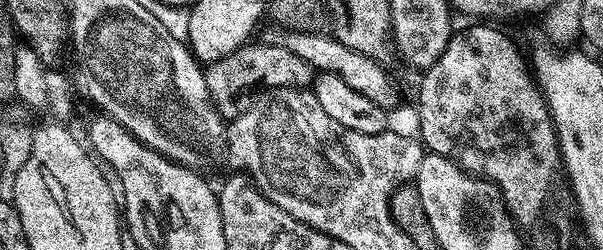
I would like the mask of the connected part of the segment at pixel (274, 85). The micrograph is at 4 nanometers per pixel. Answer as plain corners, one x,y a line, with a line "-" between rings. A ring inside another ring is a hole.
243,43
239,49
233,51
227,58
221,59
215,64
208,64
205,69
207,89
211,92
211,98
216,108
224,118
231,119
236,115
249,111
257,100
255,89
259,91
274,91
276,89
301,89
310,86
313,70
293,51
285,47
268,45
249,45

